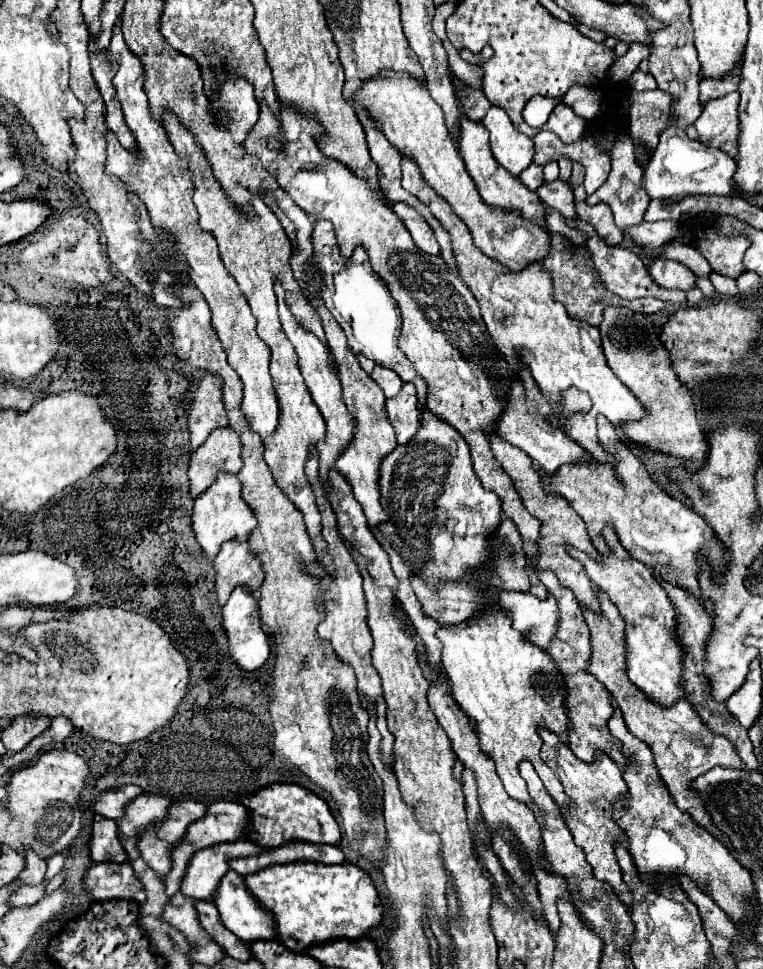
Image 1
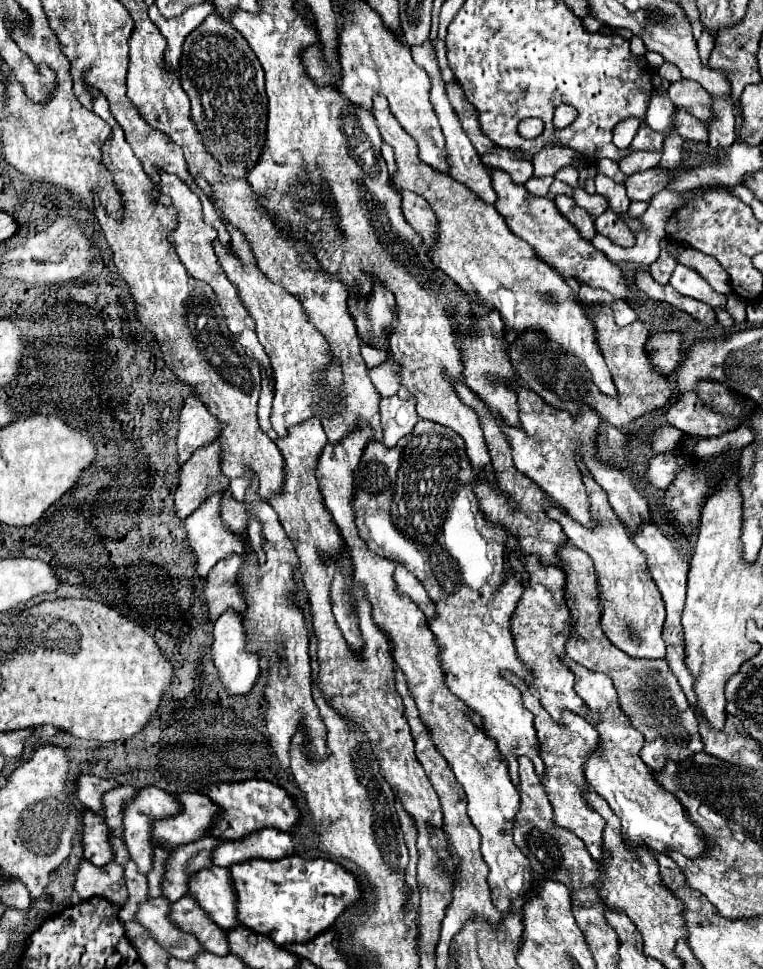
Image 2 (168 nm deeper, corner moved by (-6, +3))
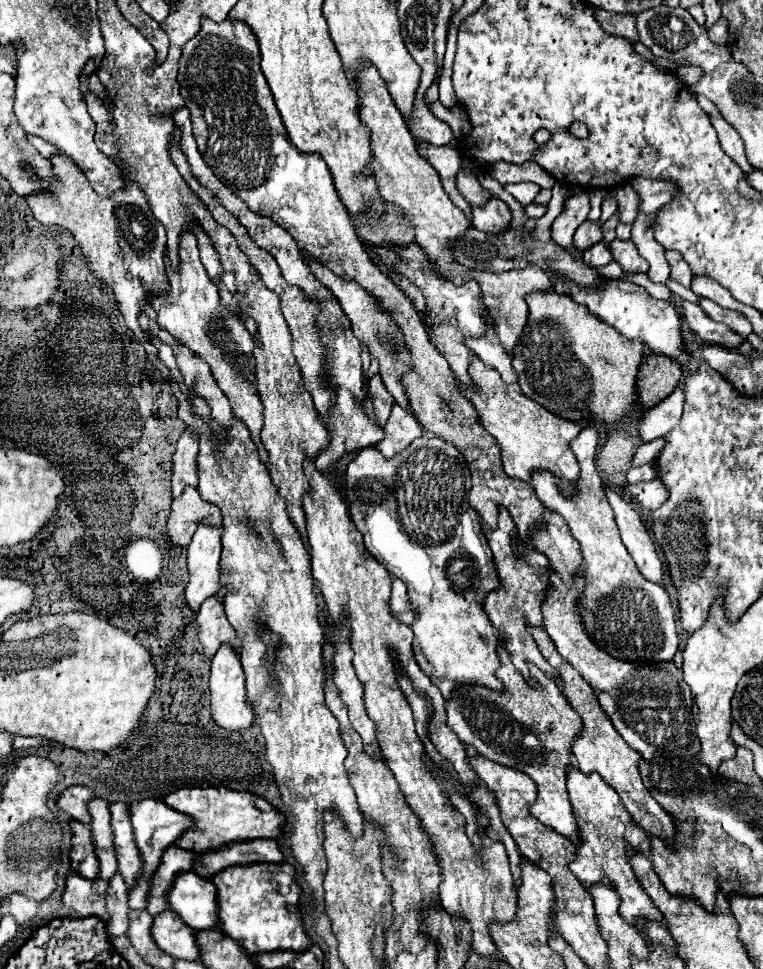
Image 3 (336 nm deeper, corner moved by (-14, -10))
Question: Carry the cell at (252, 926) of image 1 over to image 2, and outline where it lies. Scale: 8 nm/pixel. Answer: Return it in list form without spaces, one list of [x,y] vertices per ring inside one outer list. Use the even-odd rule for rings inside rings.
[[[215,865],[201,869],[199,873],[189,877],[187,887],[187,895],[191,895],[199,903],[199,907],[203,907],[203,911],[207,911],[215,925],[219,925],[221,929],[233,929],[239,925],[235,891],[227,869]]]

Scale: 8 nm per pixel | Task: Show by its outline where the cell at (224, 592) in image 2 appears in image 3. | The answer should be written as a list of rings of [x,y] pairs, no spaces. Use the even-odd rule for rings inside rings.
[[[211,596],[201,604],[197,612],[197,624],[199,624],[199,640],[205,648],[207,658],[215,656],[215,652],[223,642],[229,642],[233,648],[239,650],[239,636],[235,628],[231,628],[223,612],[223,602],[217,596]]]

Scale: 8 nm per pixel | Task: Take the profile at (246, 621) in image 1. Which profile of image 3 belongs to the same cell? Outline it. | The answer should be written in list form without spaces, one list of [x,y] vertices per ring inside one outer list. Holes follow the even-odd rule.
[[[221,644],[223,648],[217,650],[217,654],[211,660],[211,678],[209,678],[209,690],[211,690],[211,714],[213,720],[227,730],[241,730],[241,728],[249,728],[255,712],[253,706],[247,702],[247,694],[245,694],[245,674],[243,674],[243,666],[239,660],[239,654],[235,648],[231,648],[231,644]]]

